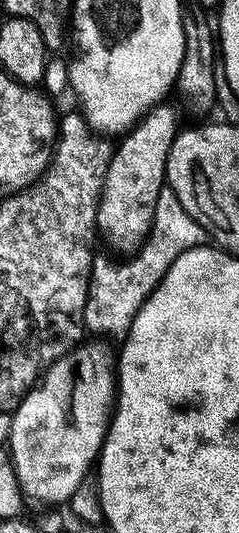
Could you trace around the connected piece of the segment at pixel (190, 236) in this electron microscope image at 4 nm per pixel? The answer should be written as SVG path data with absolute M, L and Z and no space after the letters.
M170 188L161 189L154 207L151 228L129 261L115 265L108 257L93 256L92 278L88 280L88 298L84 304L85 330L89 334L101 333L104 337L123 338L130 331L146 299L156 290L166 271L170 271L174 259L186 251L203 246L205 241L204 229L185 211L182 203L178 203L178 195L174 195Z

